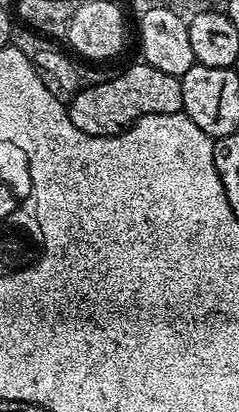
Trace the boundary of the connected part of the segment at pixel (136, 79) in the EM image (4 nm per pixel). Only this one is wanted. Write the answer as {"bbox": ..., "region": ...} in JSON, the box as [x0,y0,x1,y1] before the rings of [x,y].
{"bbox":[67,63,184,137],"region":[[[137,63],[122,70],[117,77],[115,74],[106,83],[91,85],[71,94],[67,107],[70,119],[78,131],[86,131],[86,135],[95,137],[113,137],[146,115],[179,113],[184,104],[179,77],[166,75],[166,71],[158,71],[158,67]]]}

